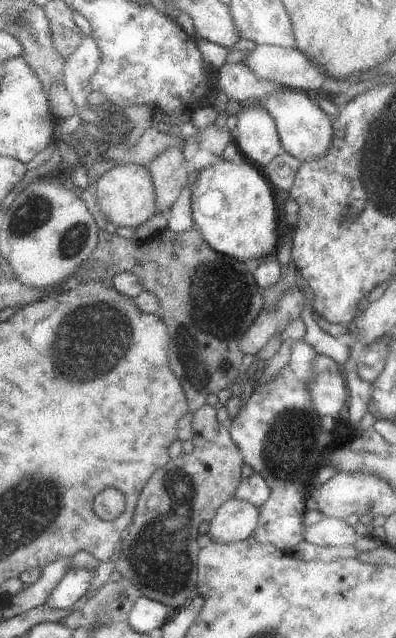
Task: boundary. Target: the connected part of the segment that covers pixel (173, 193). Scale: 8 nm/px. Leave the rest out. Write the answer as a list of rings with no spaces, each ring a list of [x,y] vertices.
[[[166,148],[166,152],[162,152],[145,166],[154,188],[157,212],[169,212],[180,190],[185,186],[190,165],[184,161],[182,148]]]

